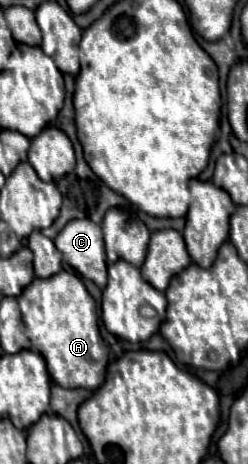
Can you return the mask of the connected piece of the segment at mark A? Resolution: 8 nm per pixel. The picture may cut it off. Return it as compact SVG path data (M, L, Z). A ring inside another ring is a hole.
M60 271L48 279L34 279L18 297L26 337L46 359L48 373L60 387L98 389L105 380L109 364L108 347L98 329L96 301L86 291L76 273Z

